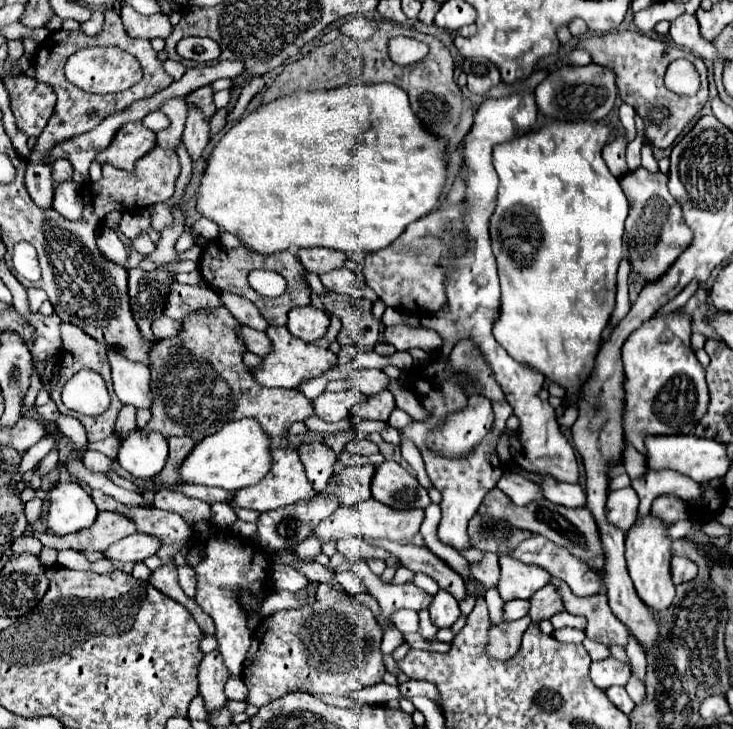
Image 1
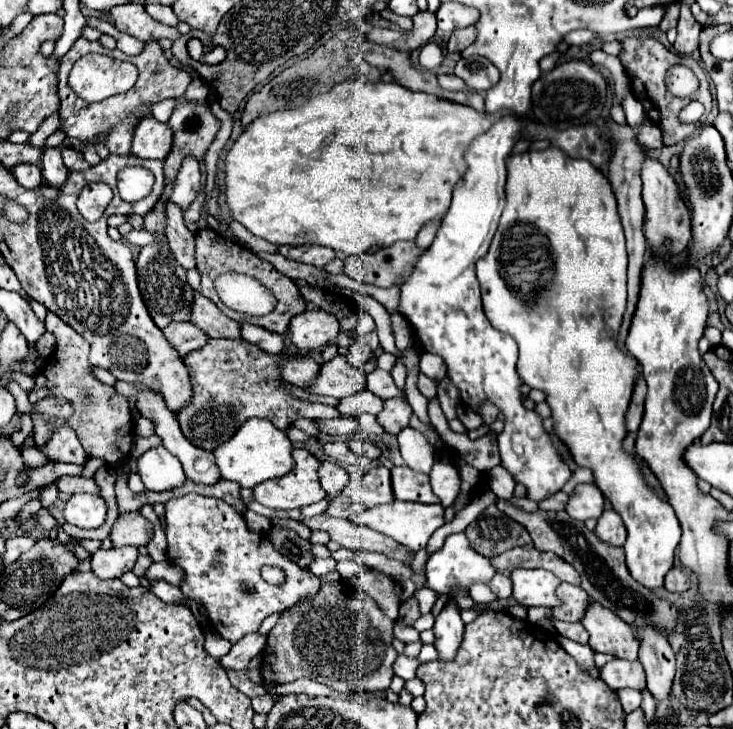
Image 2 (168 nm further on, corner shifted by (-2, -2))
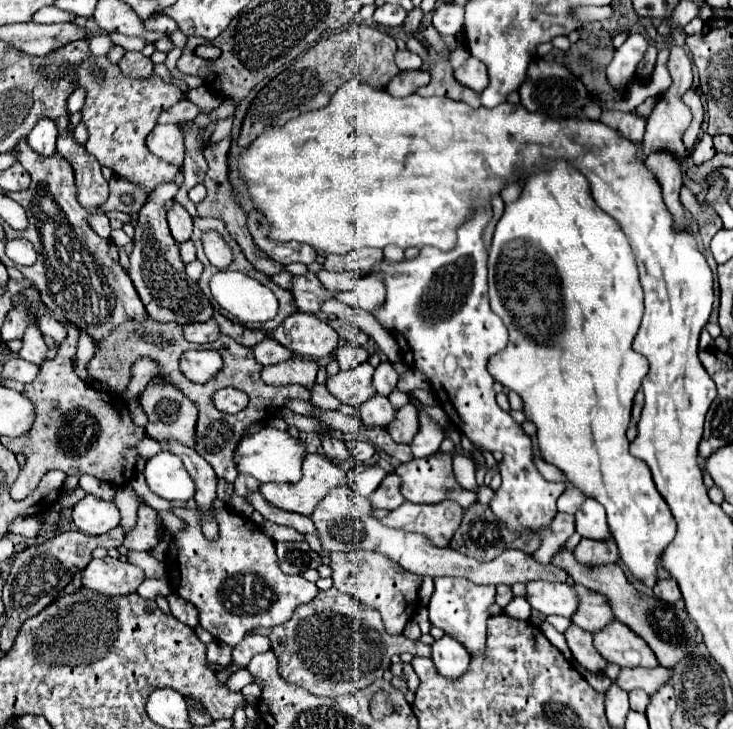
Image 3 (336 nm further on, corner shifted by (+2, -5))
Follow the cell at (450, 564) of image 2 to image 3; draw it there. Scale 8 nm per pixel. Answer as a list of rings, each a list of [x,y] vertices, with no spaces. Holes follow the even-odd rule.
[[[435,577],[435,591],[427,605],[429,621],[461,641],[469,653],[481,653],[485,647],[485,621],[489,619],[487,607],[495,601],[495,587],[473,585],[463,577]]]

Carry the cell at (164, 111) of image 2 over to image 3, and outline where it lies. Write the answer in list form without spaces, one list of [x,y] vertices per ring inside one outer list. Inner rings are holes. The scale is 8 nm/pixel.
[[[181,99],[181,101],[175,103],[169,111],[163,111],[163,113],[159,115],[159,123],[179,123],[179,121],[185,121],[185,119],[193,121],[199,113],[201,113],[201,109],[199,109],[193,101]]]

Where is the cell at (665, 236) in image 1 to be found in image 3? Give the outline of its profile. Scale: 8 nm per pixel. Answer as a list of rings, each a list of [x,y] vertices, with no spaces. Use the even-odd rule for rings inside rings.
[[[659,151],[659,153],[651,153],[645,159],[645,167],[655,175],[655,179],[663,191],[663,201],[665,201],[669,213],[673,215],[673,229],[683,231],[687,221],[685,221],[685,209],[679,201],[679,191],[683,187],[681,161],[677,161],[675,157],[671,157],[665,151]]]

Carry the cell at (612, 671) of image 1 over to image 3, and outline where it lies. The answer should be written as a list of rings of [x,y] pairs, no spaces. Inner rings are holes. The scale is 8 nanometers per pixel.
[[[635,667],[635,669],[621,669],[615,685],[623,691],[633,691],[633,689],[643,689],[645,693],[655,693],[661,685],[665,685],[671,679],[671,669],[665,667]]]

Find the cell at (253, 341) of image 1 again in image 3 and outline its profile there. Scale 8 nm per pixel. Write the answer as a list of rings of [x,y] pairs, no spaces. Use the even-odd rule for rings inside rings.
[[[315,383],[309,391],[311,391],[311,403],[313,403],[315,407],[319,407],[319,409],[331,409],[331,411],[335,411],[335,409],[341,405],[341,401],[337,401],[337,399],[327,391],[327,387],[323,387],[321,383]]]

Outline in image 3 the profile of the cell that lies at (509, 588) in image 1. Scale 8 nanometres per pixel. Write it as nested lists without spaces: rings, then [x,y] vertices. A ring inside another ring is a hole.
[[[529,581],[525,583],[525,599],[541,615],[563,615],[571,617],[577,609],[575,589],[567,583],[551,581]]]

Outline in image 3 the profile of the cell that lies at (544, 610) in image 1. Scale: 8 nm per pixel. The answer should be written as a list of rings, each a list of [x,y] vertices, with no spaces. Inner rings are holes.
[[[573,585],[577,589],[577,597],[579,597],[579,605],[577,605],[577,613],[573,613],[571,621],[575,625],[579,625],[585,631],[599,631],[603,629],[607,623],[611,623],[615,617],[611,613],[611,607],[607,605],[605,597],[585,589],[583,585]]]

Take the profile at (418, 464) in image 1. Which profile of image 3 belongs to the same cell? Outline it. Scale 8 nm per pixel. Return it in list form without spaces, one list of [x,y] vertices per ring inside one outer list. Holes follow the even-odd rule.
[[[389,361],[385,363],[379,363],[379,367],[375,369],[375,375],[373,375],[373,387],[377,393],[381,395],[389,395],[397,385],[397,373],[393,369],[393,365]]]

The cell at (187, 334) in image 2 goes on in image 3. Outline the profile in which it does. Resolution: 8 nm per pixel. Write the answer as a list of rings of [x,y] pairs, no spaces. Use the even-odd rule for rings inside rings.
[[[209,319],[207,323],[197,323],[197,325],[183,325],[183,335],[189,343],[197,343],[197,345],[205,345],[211,343],[219,337],[219,327],[213,319]]]

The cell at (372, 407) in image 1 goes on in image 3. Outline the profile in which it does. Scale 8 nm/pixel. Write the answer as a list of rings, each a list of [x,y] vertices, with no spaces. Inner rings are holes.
[[[411,403],[397,409],[395,421],[391,421],[387,425],[389,435],[397,443],[409,443],[413,439],[413,435],[417,433],[417,429],[419,429],[419,411]]]

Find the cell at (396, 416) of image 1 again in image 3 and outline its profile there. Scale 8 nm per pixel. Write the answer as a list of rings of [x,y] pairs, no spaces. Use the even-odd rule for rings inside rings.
[[[419,413],[419,422],[419,433],[413,437],[409,445],[413,459],[421,459],[437,453],[443,441],[443,429],[435,421],[431,421],[431,417],[427,417],[425,413]]]

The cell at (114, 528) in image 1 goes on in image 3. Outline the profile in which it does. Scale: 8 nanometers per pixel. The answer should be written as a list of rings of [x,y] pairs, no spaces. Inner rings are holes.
[[[139,507],[137,511],[137,523],[135,527],[125,535],[123,547],[133,549],[133,551],[151,551],[157,541],[161,539],[159,533],[159,517],[155,509],[151,507]]]

